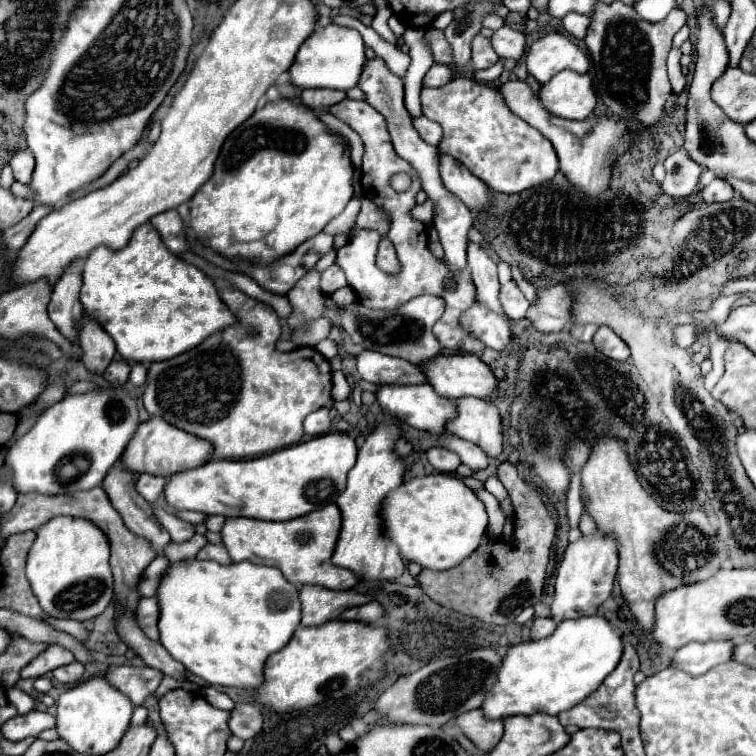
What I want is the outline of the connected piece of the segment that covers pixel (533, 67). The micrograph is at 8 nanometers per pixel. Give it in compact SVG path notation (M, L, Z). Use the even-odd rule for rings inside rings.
M549 33L529 47L527 69L539 83L545 83L549 77L553 77L553 73L559 73L563 69L587 73L589 57L567 35Z

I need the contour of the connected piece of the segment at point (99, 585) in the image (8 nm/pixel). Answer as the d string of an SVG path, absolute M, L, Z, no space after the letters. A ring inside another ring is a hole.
M53 517L37 529L37 539L27 557L27 579L47 615L77 621L97 617L113 601L113 573L109 567L109 541L105 541L105 533L83 517Z

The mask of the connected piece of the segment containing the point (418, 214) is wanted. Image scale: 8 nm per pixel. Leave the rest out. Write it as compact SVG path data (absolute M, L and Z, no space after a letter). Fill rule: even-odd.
M427 199L423 205L415 205L411 209L411 217L421 221L423 225L431 225L431 219L433 219L433 203Z

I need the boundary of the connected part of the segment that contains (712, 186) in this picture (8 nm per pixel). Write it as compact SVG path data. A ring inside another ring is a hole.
M715 179L701 191L702 200L706 203L729 201L735 195L733 187L725 179Z

